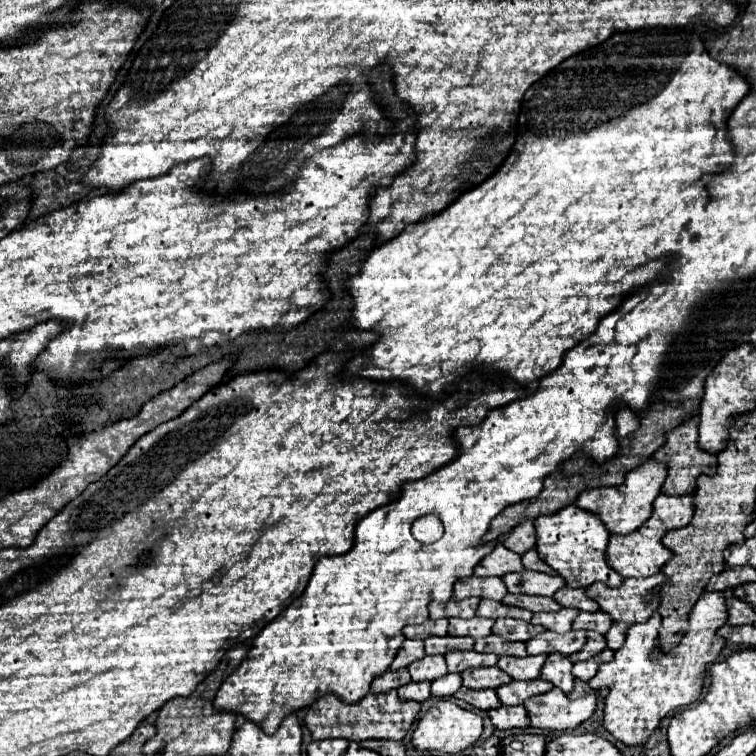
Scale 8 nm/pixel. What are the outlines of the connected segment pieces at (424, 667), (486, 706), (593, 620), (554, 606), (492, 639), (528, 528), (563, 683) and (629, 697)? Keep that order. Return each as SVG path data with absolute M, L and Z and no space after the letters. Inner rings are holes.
M426 655L424 659L420 659L420 661L414 661L410 667L408 667L408 671L410 671L410 675L412 675L412 681L434 681L434 679L438 679L438 677L442 677L442 675L446 675L448 673L448 669L446 669L446 661L444 661L444 657L442 655Z
M462 687L462 689L456 691L454 697L470 703L472 707L476 707L480 711L490 711L490 709L500 707L500 699L496 697L496 691L490 691L490 689L486 689L486 691L470 691L468 687Z
M596 611L596 613L580 613L574 623L572 629L584 629L584 631L598 631L598 633L606 633L610 629L610 617L604 611Z
M506 595L502 599L504 605L514 605L514 607L522 607L528 609L532 613L540 613L540 611L548 611L548 613L556 613L560 611L560 605L552 599L552 597L530 597L530 595Z
M488 635L482 639L476 639L474 651L478 653L494 653L494 655L512 655L512 657L526 657L526 647L524 643L510 643L504 641L498 635Z
M530 519L522 521L518 527L514 527L506 539L502 541L502 545L506 545L510 551L524 555L526 551L536 547L536 535L534 535L534 523Z
M550 653L544 667L542 675L544 681L550 681L554 687L562 689L564 693L570 693L574 687L574 675L572 675L572 663L568 657L560 653Z
M704 593L690 611L690 629L684 633L678 647L662 653L658 647L660 615L654 615L640 625L630 627L626 643L616 651L614 659L602 663L596 677L588 681L592 689L608 687L604 699L604 727L624 745L644 745L660 721L674 709L694 703L704 685L706 667L714 663L724 647L724 639L716 631L726 623L724 593Z

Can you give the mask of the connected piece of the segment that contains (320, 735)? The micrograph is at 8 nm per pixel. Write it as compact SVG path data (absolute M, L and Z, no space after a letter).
M390 691L386 695L368 693L360 703L354 703L354 705L338 701L336 695L324 695L306 711L304 721L314 741L336 739L336 737L344 737L348 741L358 741L358 743L364 739L402 741L410 731L418 713L420 713L420 703L398 699L396 691Z

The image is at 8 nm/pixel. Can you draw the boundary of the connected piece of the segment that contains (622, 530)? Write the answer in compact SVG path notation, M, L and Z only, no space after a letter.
M650 459L646 465L630 471L622 485L584 491L576 499L576 507L598 515L600 521L606 525L606 529L612 535L626 535L626 533L632 533L634 529L638 529L652 515L652 503L660 495L660 487L662 487L664 479L666 479L666 467L662 463L656 463L654 459Z

